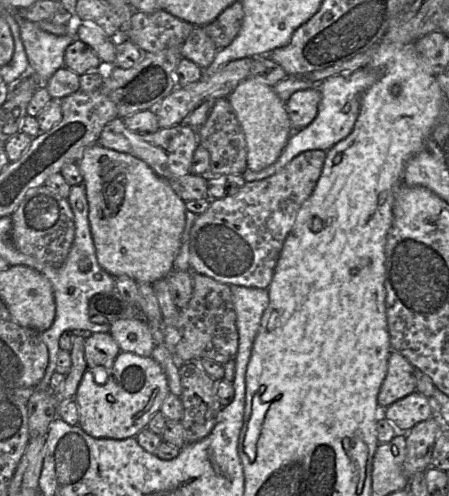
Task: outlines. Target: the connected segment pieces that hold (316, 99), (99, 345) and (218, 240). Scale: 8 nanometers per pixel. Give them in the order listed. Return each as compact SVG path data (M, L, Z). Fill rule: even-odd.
M309 88L296 91L286 103L286 109L295 130L308 126L317 116L321 93L319 89Z
M109 332L85 334L84 356L87 369L103 366L110 369L115 358L121 352L118 344Z
M323 150L305 151L294 157L278 173L260 181L245 183L224 198L210 199L208 209L197 217L190 230L190 271L227 285L268 289L283 243L294 225L299 209L319 180L326 153Z

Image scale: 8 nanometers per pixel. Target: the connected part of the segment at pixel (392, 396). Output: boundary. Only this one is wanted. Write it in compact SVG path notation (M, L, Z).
M393 350L388 360L387 375L378 394L378 403L388 407L416 391L415 367L399 352Z

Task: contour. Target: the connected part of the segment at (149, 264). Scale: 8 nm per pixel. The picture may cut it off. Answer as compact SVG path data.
M94 144L75 162L83 176L89 205L89 224L96 257L103 270L113 277L128 276L137 283L165 279L173 270L185 226L185 202L177 196L169 180L158 176L144 161L127 153Z

